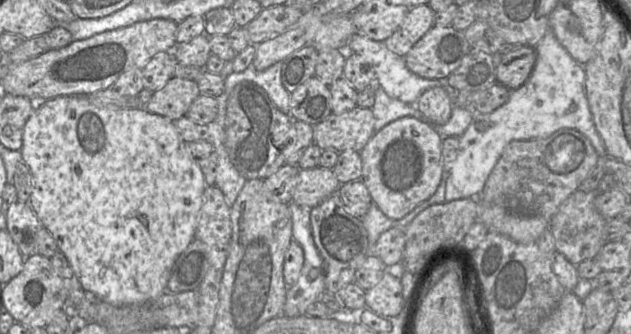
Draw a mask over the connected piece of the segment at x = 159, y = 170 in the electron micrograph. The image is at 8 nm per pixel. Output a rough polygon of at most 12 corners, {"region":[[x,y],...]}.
{"region":[[56,97],[20,153],[75,279],[165,294],[202,169],[173,121]]}

